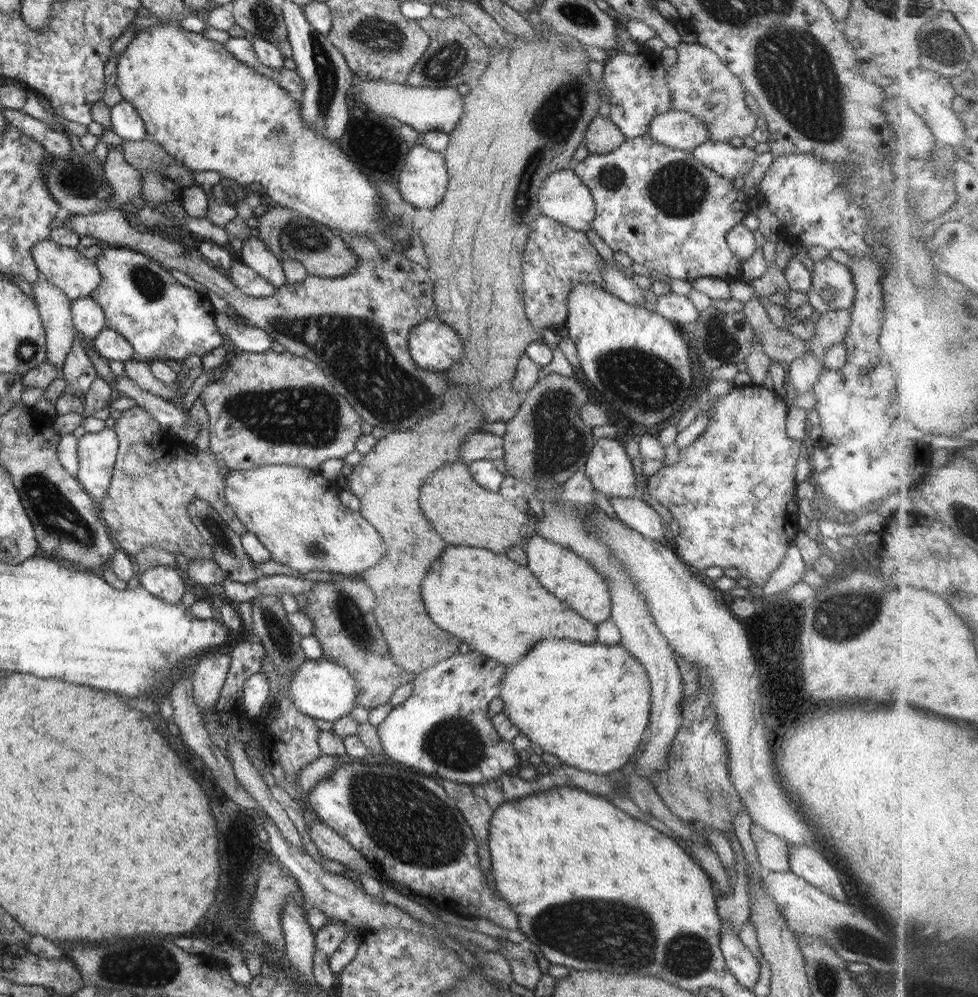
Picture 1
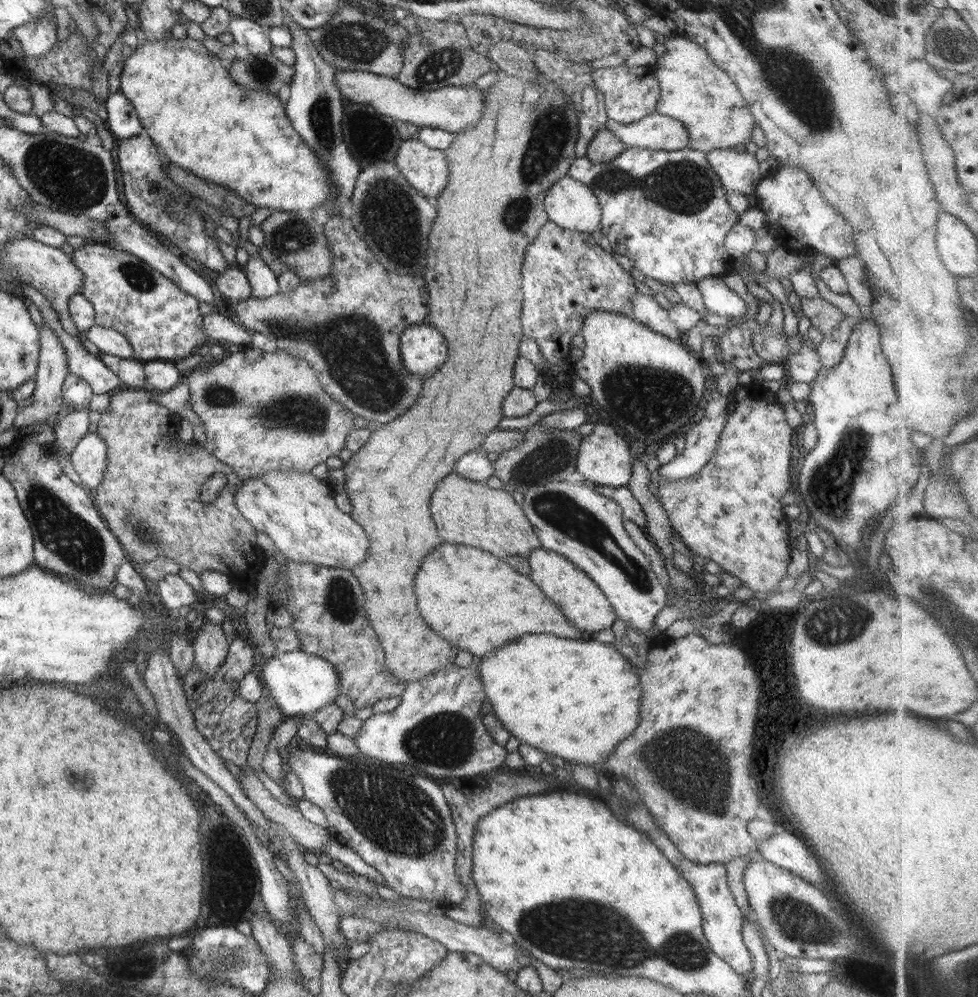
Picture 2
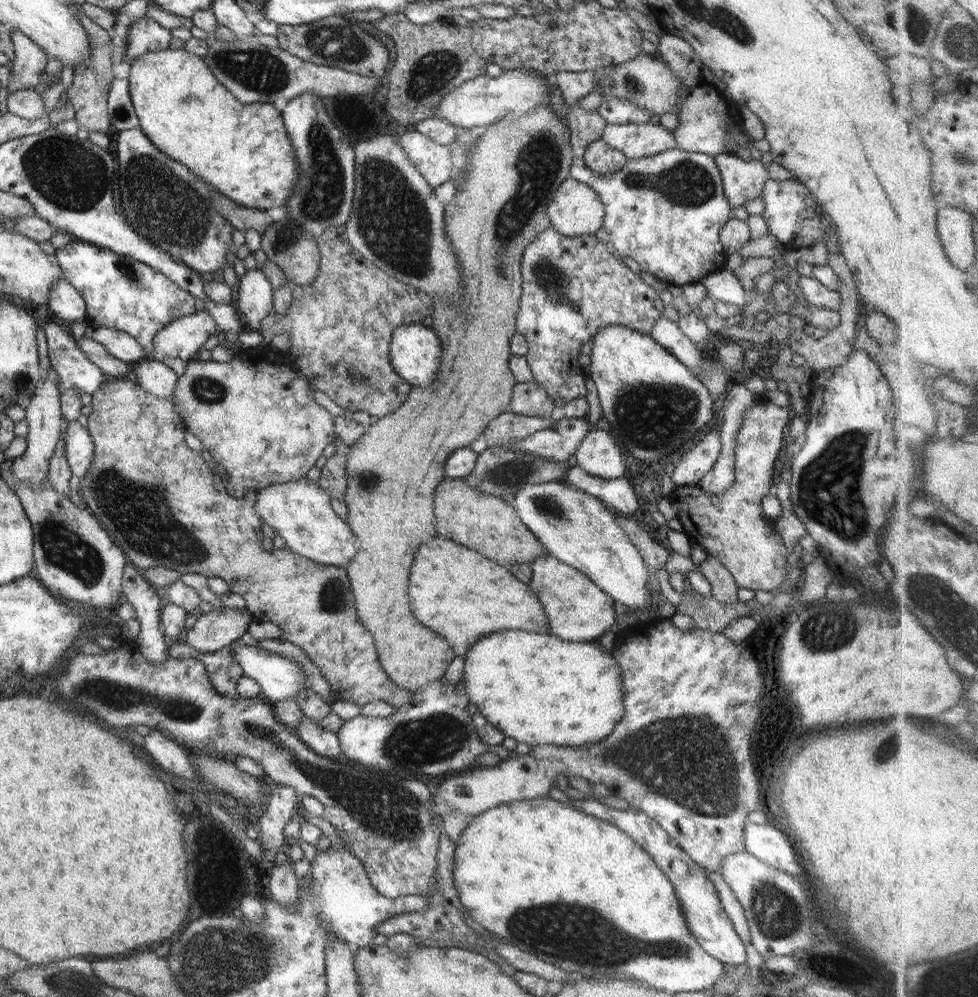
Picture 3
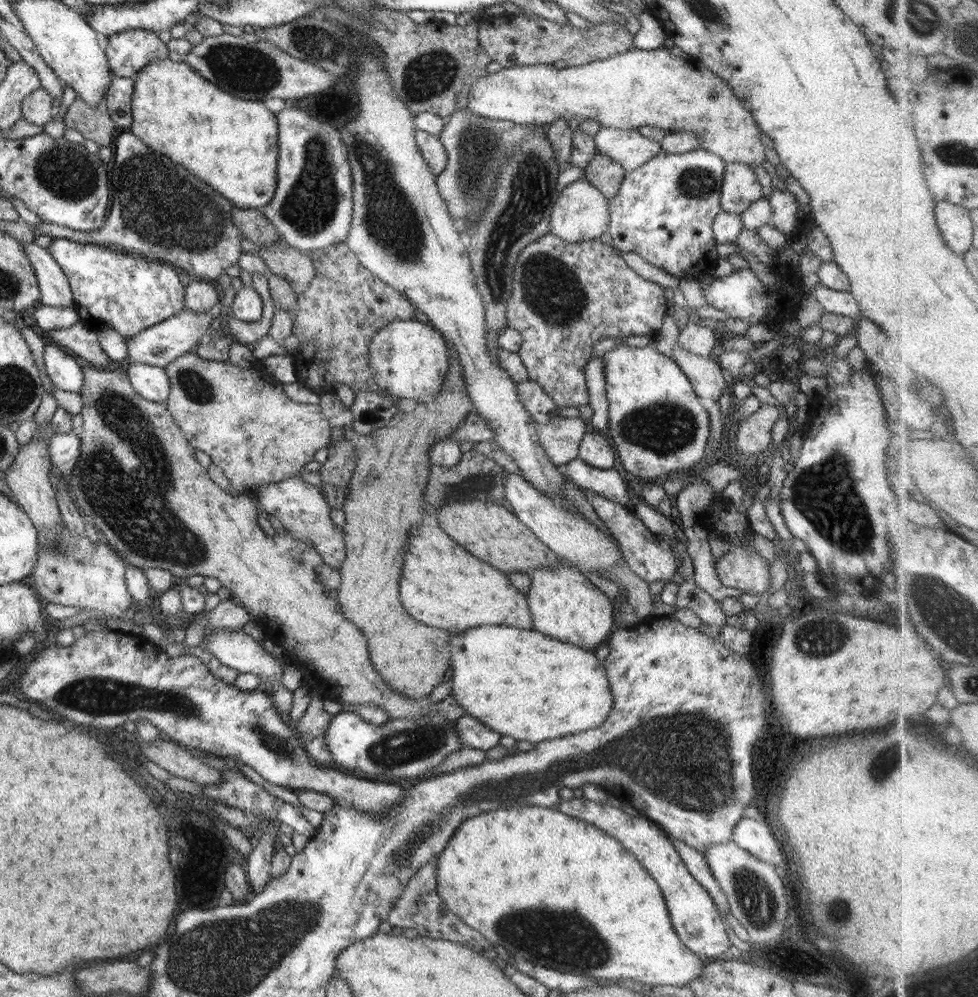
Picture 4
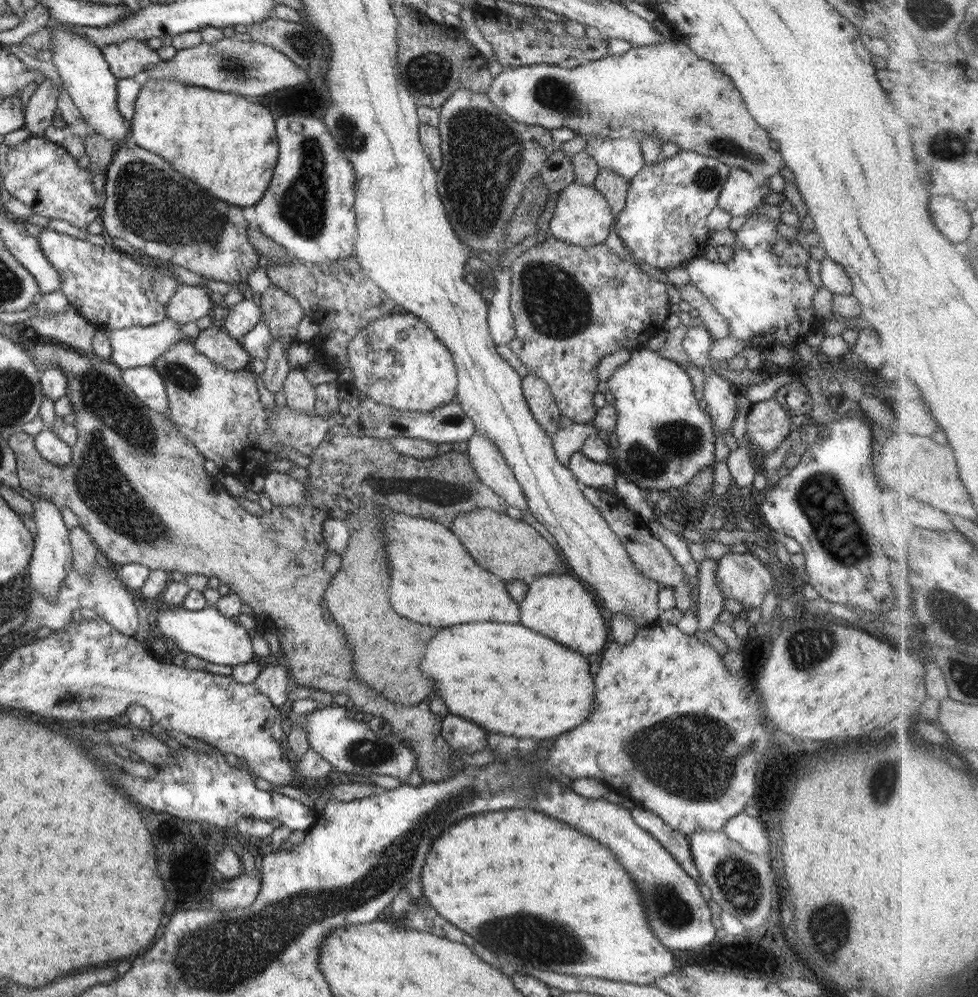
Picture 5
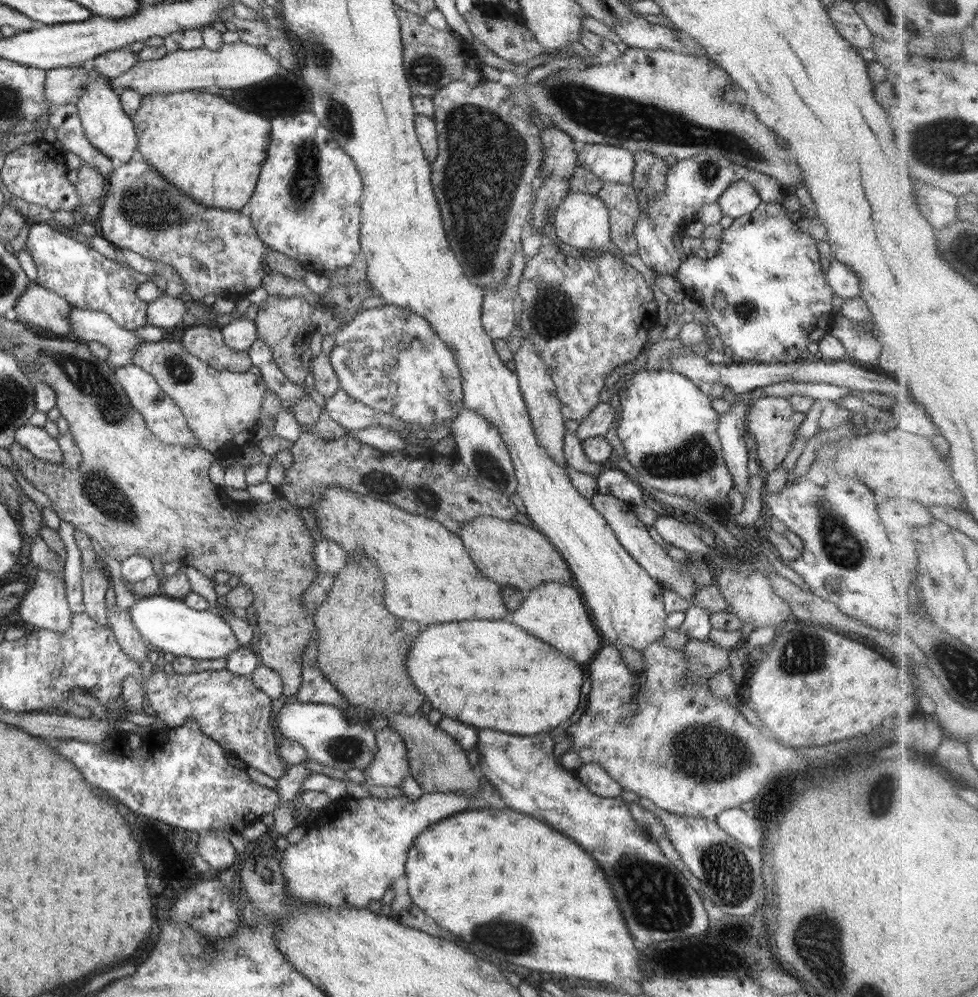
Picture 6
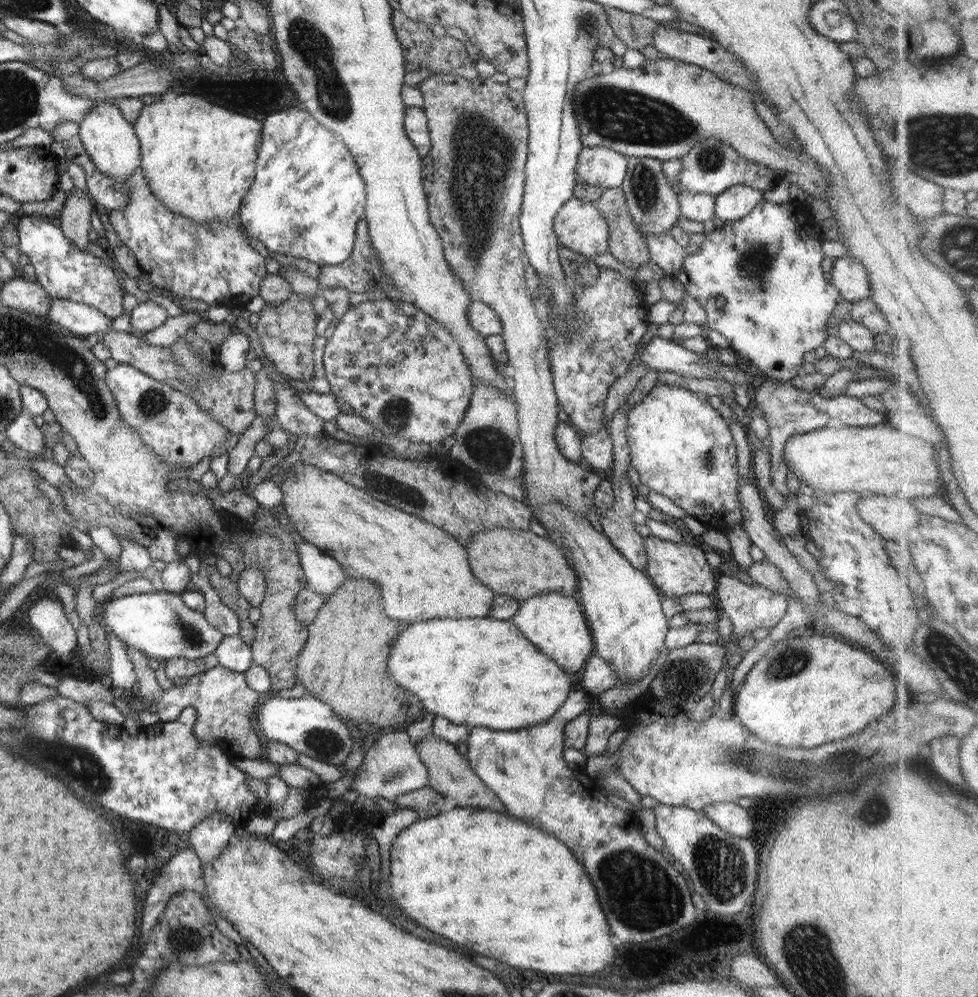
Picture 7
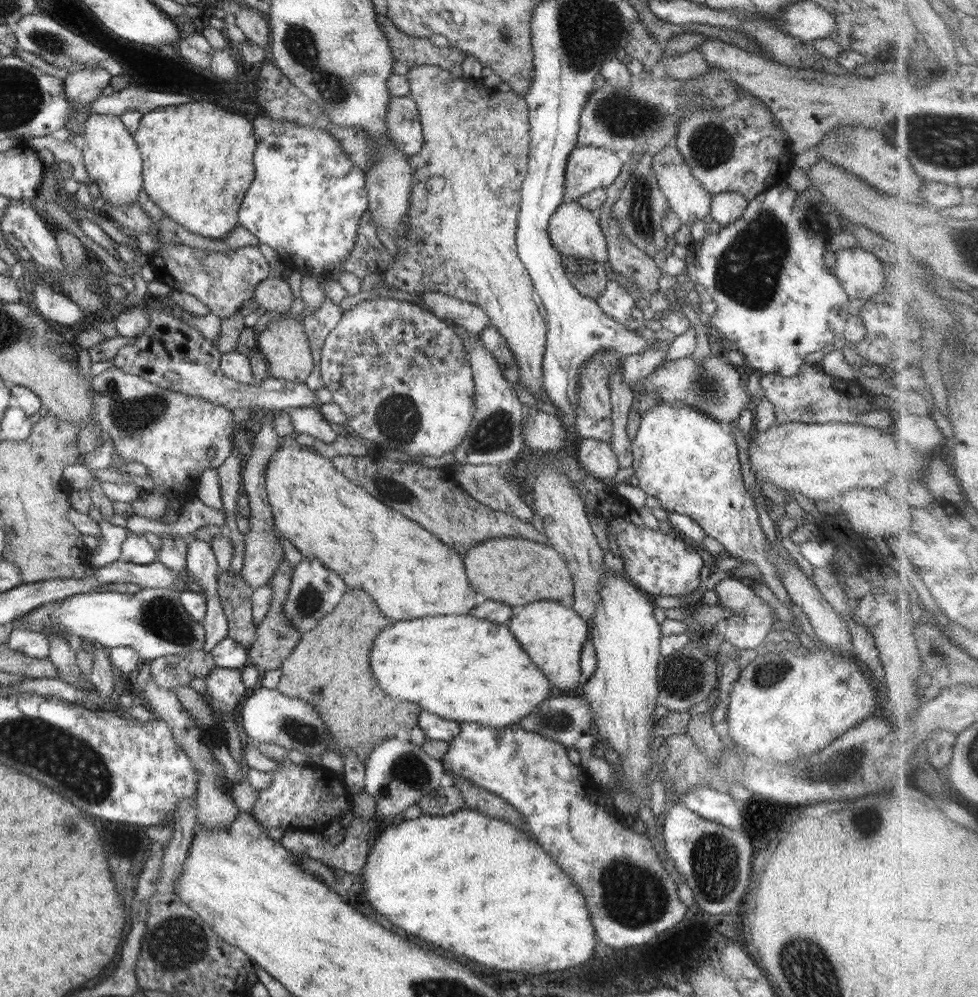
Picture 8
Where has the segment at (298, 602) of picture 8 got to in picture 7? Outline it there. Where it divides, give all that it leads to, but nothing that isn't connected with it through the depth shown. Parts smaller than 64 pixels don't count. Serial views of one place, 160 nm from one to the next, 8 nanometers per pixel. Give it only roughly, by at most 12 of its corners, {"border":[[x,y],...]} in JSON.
{"border":[[299,537],[307,586],[328,597],[348,576],[335,558]]}

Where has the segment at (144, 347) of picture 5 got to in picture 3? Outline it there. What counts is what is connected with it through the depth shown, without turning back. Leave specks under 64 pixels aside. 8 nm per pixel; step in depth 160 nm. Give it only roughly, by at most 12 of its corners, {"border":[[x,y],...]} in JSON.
{"border":[[197,310],[153,338],[151,356],[178,376],[217,334],[213,316]]}

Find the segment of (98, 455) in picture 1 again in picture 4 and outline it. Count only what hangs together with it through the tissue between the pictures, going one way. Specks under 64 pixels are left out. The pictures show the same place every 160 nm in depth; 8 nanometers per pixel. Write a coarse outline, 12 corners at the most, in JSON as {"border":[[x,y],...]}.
{"border":[[54,433],[52,468],[67,477],[81,461],[79,433]]}

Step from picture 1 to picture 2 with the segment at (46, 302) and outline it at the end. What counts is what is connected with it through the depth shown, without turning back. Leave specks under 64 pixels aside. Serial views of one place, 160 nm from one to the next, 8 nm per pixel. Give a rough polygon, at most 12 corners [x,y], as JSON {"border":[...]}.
{"border":[[43,322],[32,404],[15,425],[45,424],[61,415],[65,350]]}

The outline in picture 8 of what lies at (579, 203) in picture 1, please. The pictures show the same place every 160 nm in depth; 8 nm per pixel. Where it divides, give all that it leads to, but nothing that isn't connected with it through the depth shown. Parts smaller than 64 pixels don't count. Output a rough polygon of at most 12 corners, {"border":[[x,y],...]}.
{"border":[[577,201],[550,217],[548,236],[561,256],[607,262],[596,214]]}

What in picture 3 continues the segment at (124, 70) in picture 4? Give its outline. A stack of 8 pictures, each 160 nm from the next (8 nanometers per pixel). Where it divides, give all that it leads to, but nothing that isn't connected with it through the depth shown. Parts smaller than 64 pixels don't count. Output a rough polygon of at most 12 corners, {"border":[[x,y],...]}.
{"border":[[148,12],[129,26],[125,61],[167,50],[170,31]]}

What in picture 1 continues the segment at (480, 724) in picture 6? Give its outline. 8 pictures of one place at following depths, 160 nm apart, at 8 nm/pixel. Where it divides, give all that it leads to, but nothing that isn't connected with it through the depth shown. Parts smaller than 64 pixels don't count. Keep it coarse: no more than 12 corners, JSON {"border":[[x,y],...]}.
{"border":[[546,638],[503,712],[539,752],[623,768],[651,682],[620,645]]}

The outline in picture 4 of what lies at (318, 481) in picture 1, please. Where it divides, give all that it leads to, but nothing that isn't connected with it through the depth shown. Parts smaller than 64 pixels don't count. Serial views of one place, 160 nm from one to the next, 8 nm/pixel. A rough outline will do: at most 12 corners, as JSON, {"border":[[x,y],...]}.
{"border":[[296,476],[258,487],[266,513],[328,566],[346,556],[321,487]]}

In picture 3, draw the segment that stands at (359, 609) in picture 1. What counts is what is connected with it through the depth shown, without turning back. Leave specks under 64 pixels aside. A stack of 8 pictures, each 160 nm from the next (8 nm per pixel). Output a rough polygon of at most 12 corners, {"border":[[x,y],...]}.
{"border":[[106,376],[79,495],[140,570],[217,576],[335,693],[398,709],[345,569],[265,550],[171,397]]}

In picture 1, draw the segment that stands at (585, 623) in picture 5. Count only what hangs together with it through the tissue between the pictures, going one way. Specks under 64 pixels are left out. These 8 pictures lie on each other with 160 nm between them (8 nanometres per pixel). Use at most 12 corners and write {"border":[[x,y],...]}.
{"border":[[536,534],[522,548],[540,584],[594,625],[611,618],[608,583]]}

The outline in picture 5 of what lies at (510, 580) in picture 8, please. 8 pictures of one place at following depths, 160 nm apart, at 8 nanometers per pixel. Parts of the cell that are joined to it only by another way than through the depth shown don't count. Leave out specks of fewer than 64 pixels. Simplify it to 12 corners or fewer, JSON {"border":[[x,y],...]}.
{"border":[[490,508],[457,516],[468,554],[500,580],[570,573],[522,519]]}

